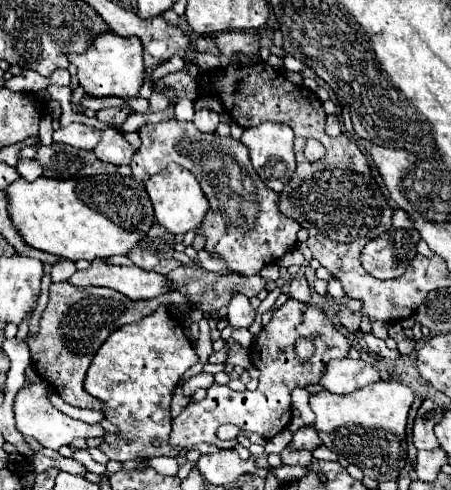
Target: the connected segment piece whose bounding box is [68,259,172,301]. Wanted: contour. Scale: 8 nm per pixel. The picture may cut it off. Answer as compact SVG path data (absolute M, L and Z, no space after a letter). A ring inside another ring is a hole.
M94 261L90 269L76 271L68 283L76 287L88 287L88 285L100 285L120 291L132 301L138 299L154 299L162 293L172 291L172 285L166 281L166 275L160 275L156 271L144 271L136 265L130 267L114 267L106 265L104 261Z

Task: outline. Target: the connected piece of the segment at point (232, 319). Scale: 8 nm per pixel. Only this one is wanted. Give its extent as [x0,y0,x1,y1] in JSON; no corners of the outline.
[228,293,256,329]

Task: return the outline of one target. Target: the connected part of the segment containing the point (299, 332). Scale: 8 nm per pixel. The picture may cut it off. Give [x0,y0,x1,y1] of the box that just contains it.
[168,299,352,451]

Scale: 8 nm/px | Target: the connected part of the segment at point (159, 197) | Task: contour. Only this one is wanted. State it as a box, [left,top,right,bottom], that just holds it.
[146,163,210,235]

